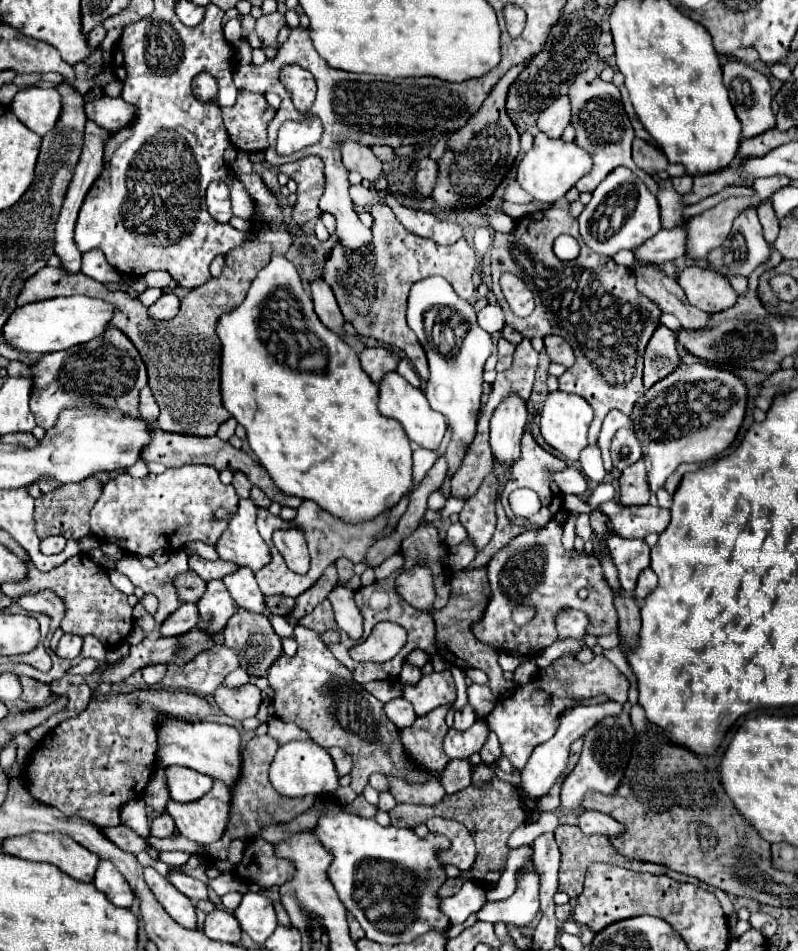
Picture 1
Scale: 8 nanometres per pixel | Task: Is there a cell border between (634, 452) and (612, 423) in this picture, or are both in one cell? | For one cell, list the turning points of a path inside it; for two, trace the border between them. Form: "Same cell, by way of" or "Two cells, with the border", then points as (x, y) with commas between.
Two cells, with the border (614, 471), (612, 459), (610, 456), (612, 440), (615, 436), (615, 433), (619, 429), (622, 429), (623, 427), (629, 425)

